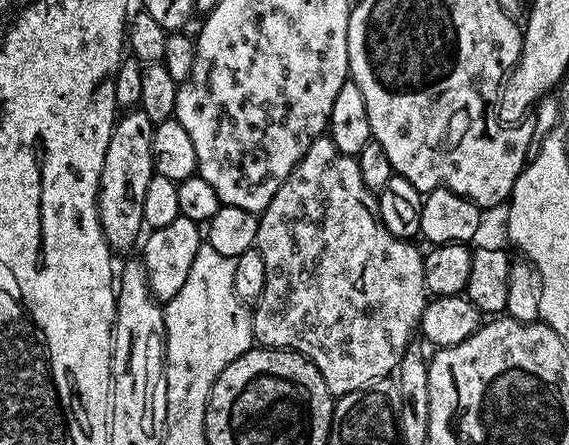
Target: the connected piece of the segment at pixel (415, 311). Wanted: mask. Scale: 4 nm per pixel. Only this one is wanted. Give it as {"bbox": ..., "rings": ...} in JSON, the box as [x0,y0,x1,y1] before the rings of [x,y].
{"bbox":[252,137,428,397],"rings":[[[329,137],[312,141],[258,220],[256,246],[264,257],[266,280],[264,293],[252,307],[255,340],[263,347],[298,351],[312,360],[335,397],[373,387],[385,375],[393,376],[404,349],[419,330],[428,302],[424,255],[414,245],[388,233],[378,218],[378,200],[364,185],[357,158],[340,153]]]}

